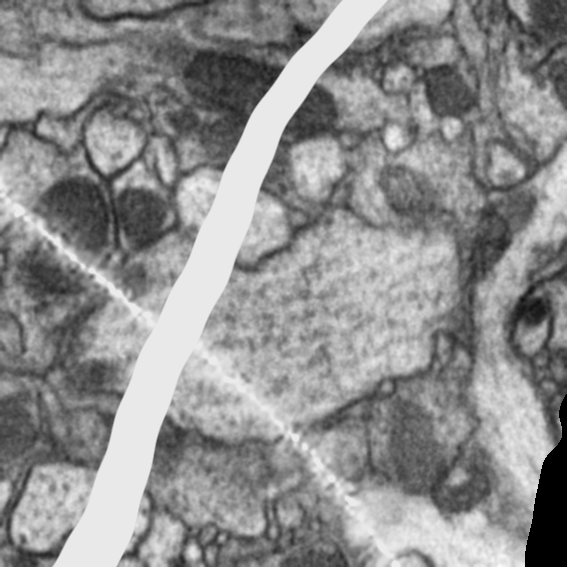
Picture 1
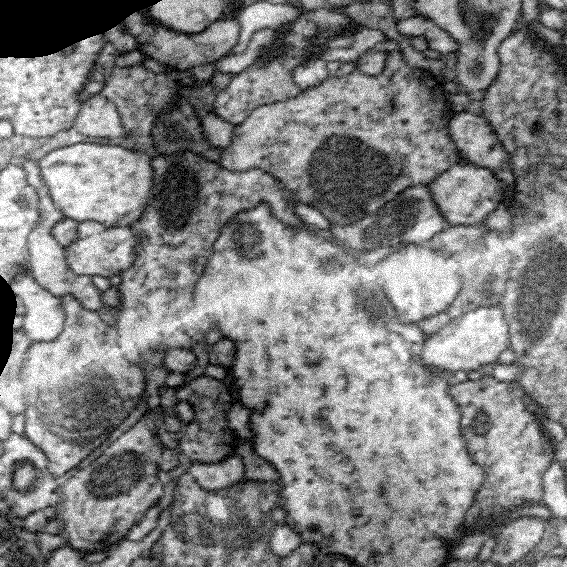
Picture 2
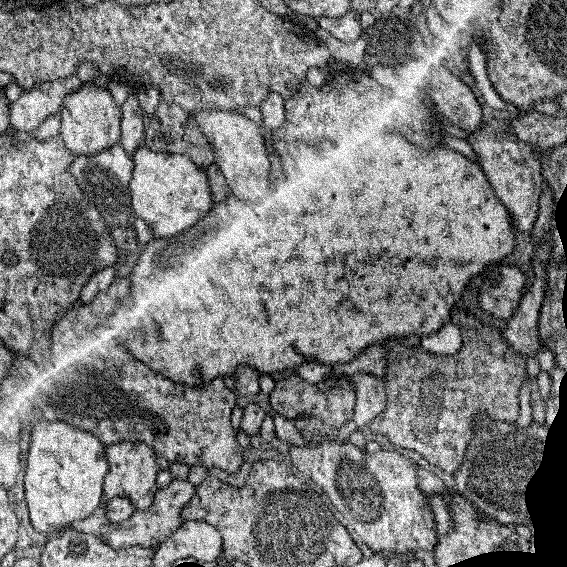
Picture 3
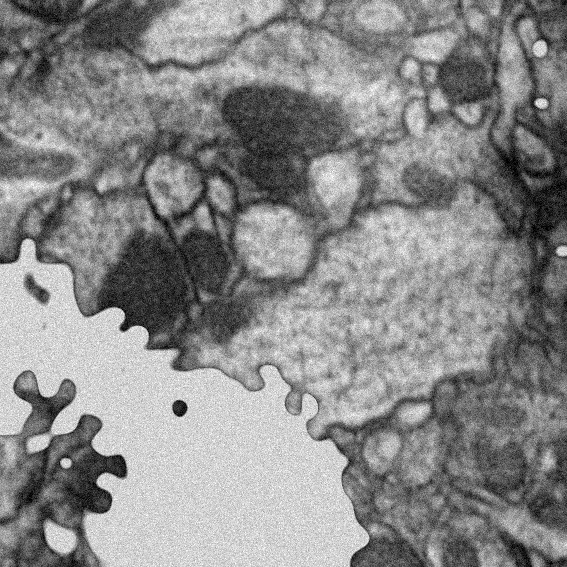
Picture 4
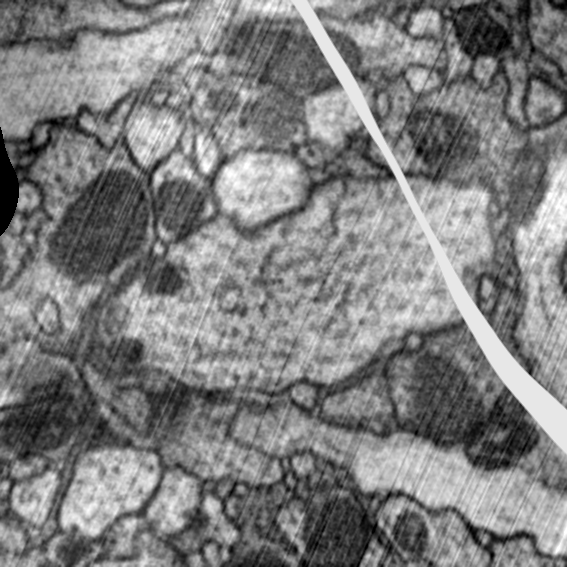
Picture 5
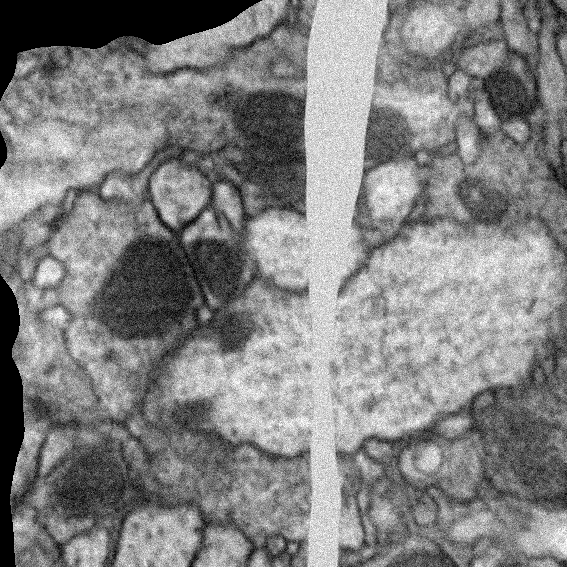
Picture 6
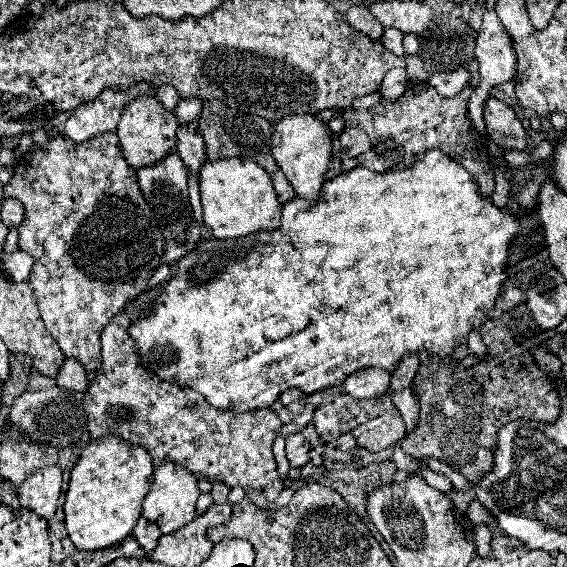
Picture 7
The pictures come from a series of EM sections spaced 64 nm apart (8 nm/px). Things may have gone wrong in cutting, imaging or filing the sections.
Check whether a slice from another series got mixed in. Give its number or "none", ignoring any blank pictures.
none

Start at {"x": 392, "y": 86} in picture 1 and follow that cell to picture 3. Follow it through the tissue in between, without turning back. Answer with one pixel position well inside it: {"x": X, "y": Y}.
{"x": 347, "y": 30}

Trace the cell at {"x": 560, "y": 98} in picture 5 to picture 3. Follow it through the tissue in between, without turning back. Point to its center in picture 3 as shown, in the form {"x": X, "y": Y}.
{"x": 452, "y": 97}

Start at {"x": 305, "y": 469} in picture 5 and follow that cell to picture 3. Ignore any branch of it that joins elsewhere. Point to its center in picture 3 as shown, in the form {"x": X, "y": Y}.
{"x": 252, "y": 422}

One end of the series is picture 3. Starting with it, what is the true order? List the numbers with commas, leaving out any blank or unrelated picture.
3, 2, 7, 4, 6, 1, 5

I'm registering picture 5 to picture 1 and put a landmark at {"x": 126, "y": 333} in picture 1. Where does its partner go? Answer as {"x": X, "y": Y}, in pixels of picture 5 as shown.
{"x": 158, "y": 312}

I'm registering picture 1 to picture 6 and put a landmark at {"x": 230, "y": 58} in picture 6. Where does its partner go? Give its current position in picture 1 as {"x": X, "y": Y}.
{"x": 179, "y": 12}

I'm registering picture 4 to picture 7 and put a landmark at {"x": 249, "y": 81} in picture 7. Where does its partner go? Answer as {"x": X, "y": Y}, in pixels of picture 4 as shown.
{"x": 271, "y": 122}

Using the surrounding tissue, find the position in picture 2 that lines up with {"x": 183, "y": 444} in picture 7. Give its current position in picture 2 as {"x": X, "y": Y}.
{"x": 155, "y": 257}

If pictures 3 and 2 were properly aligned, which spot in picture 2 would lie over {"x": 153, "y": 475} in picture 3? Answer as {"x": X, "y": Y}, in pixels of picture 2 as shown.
{"x": 103, "y": 270}

